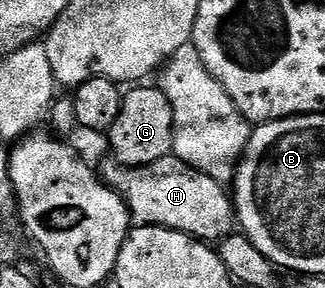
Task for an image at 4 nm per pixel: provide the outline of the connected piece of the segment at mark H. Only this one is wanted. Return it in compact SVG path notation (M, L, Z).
M179 158L156 160L150 166L119 166L107 160L100 166L100 177L126 202L135 223L162 226L165 230L178 230L190 238L207 244L221 243L236 230L236 207L223 183L212 180L199 170L193 170Z

